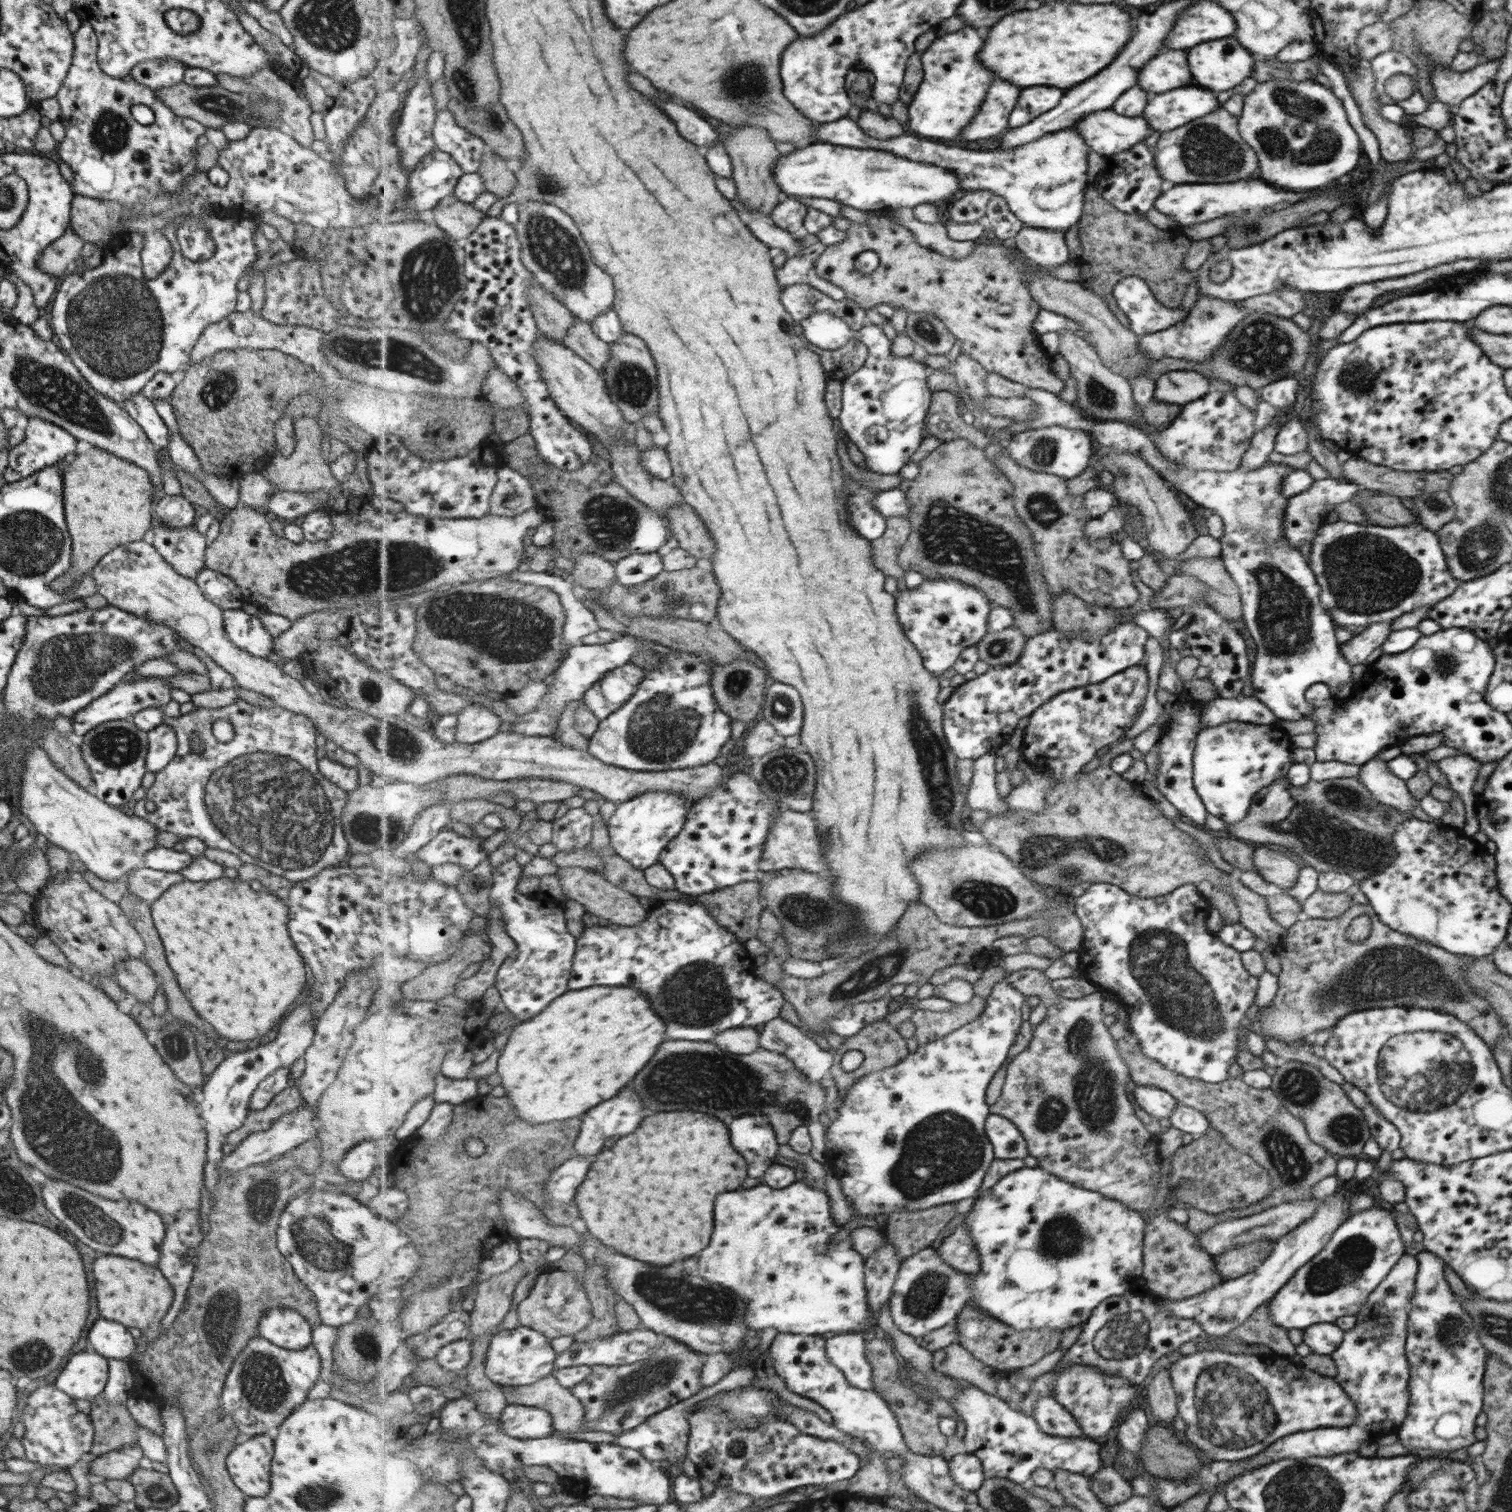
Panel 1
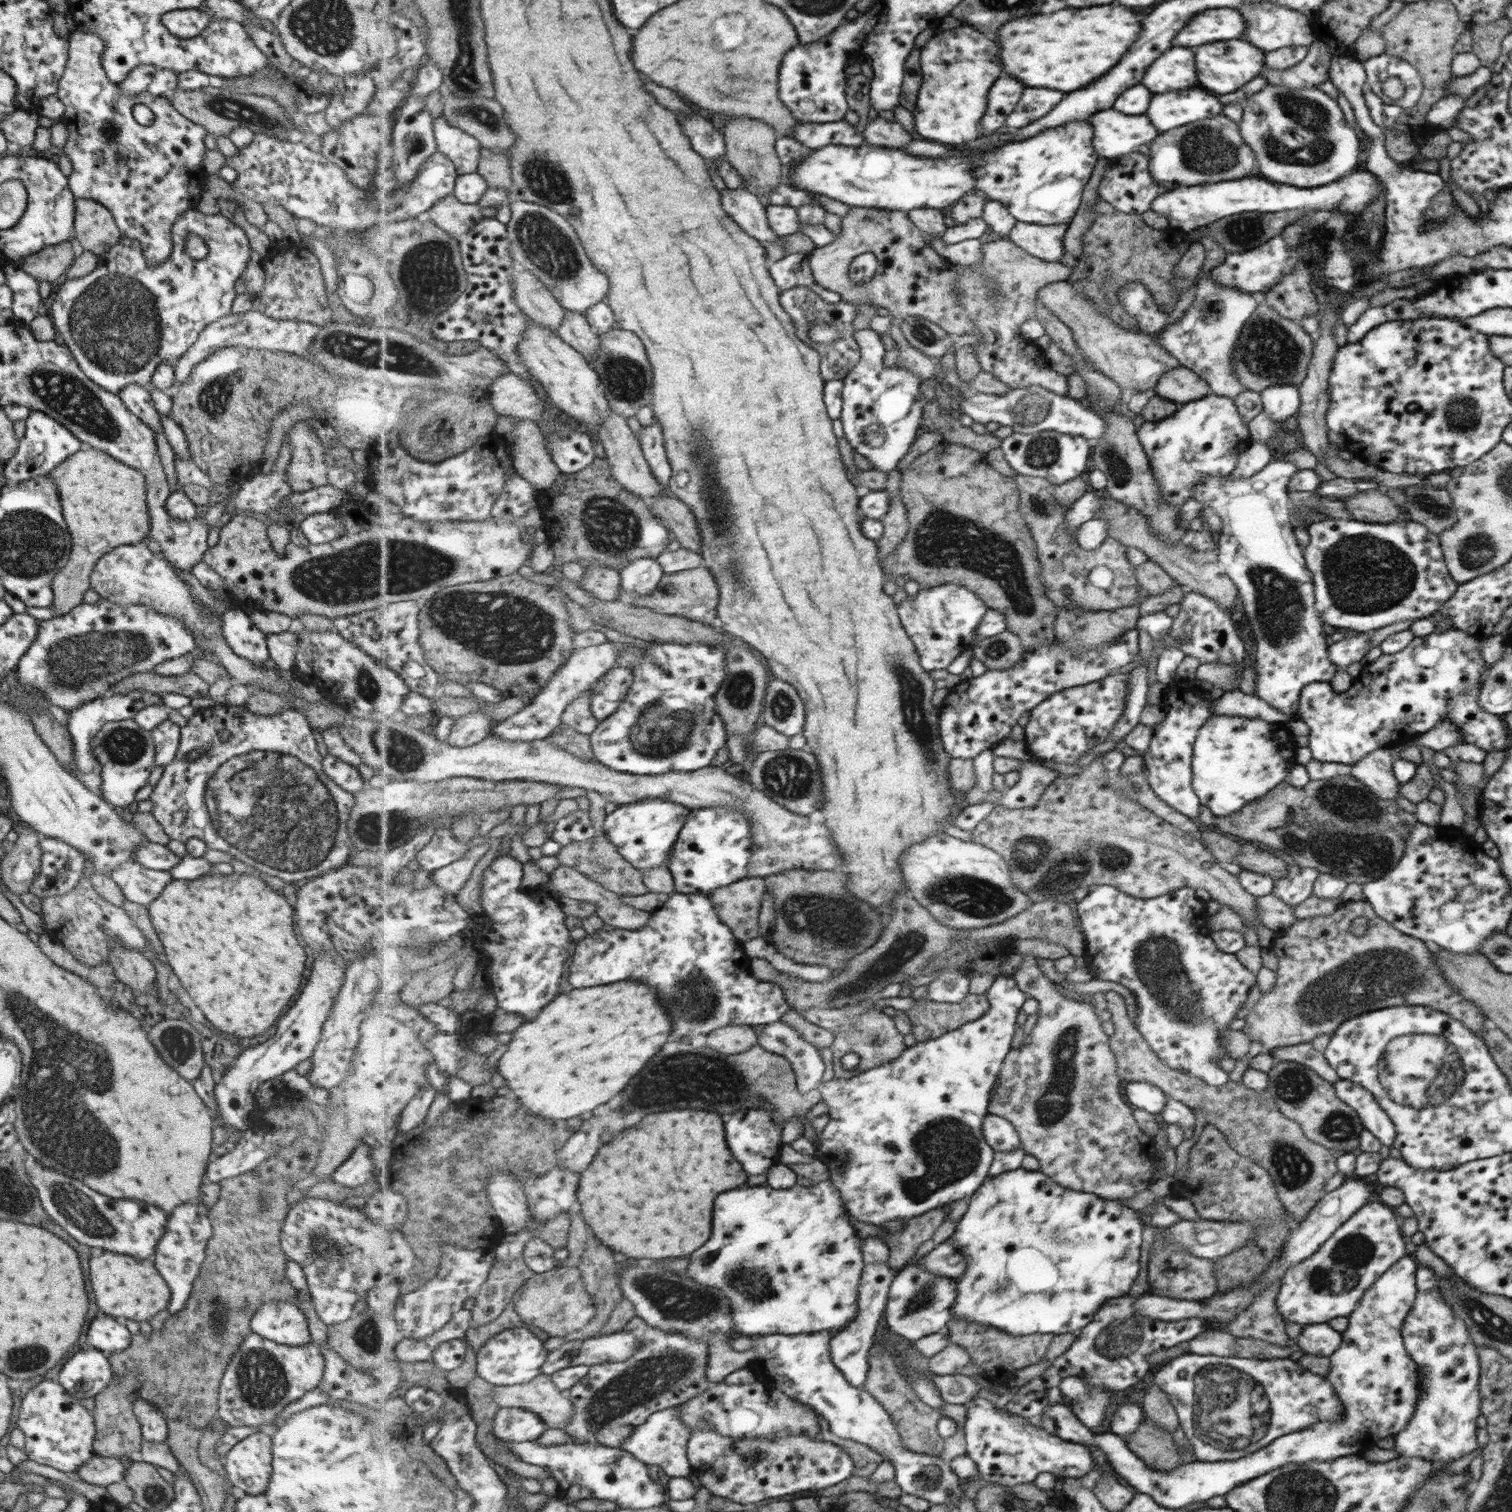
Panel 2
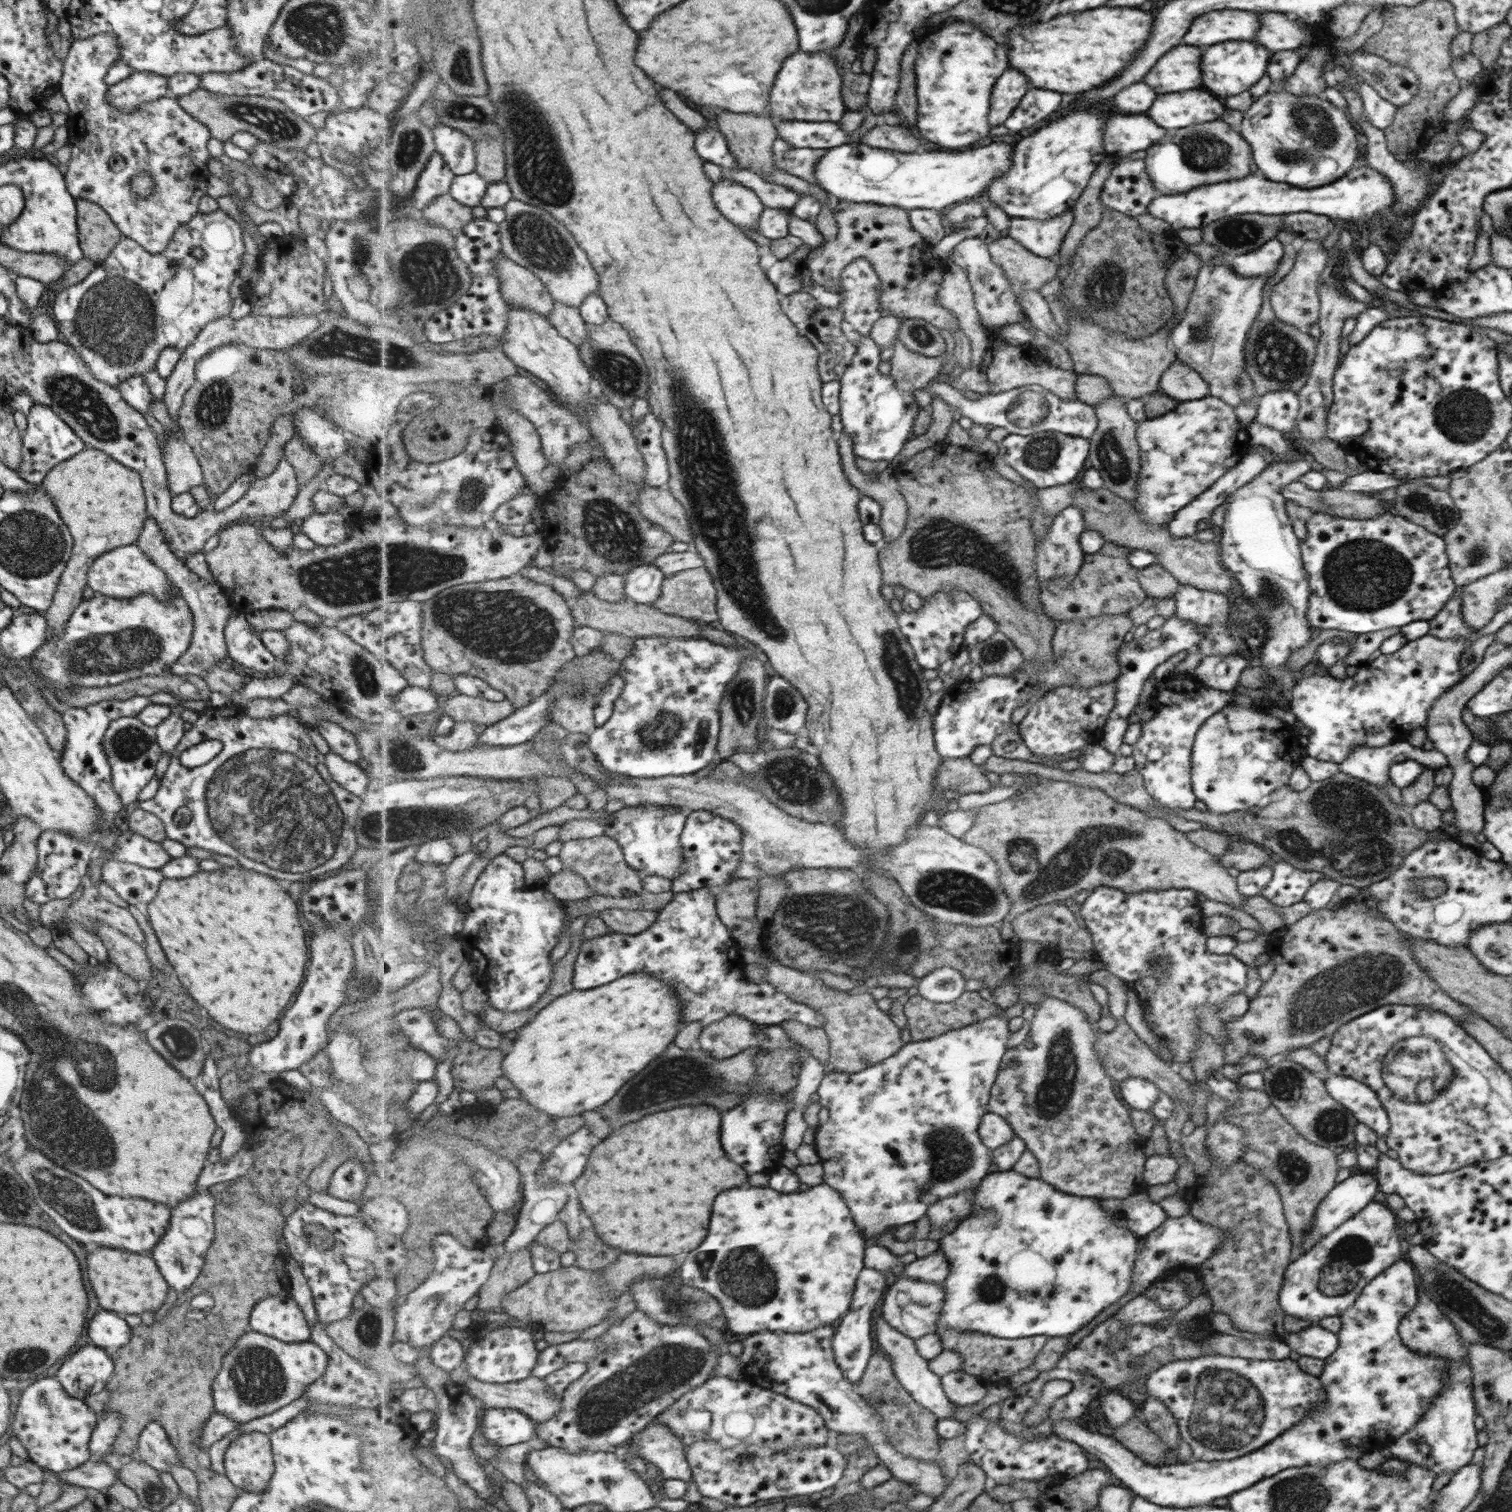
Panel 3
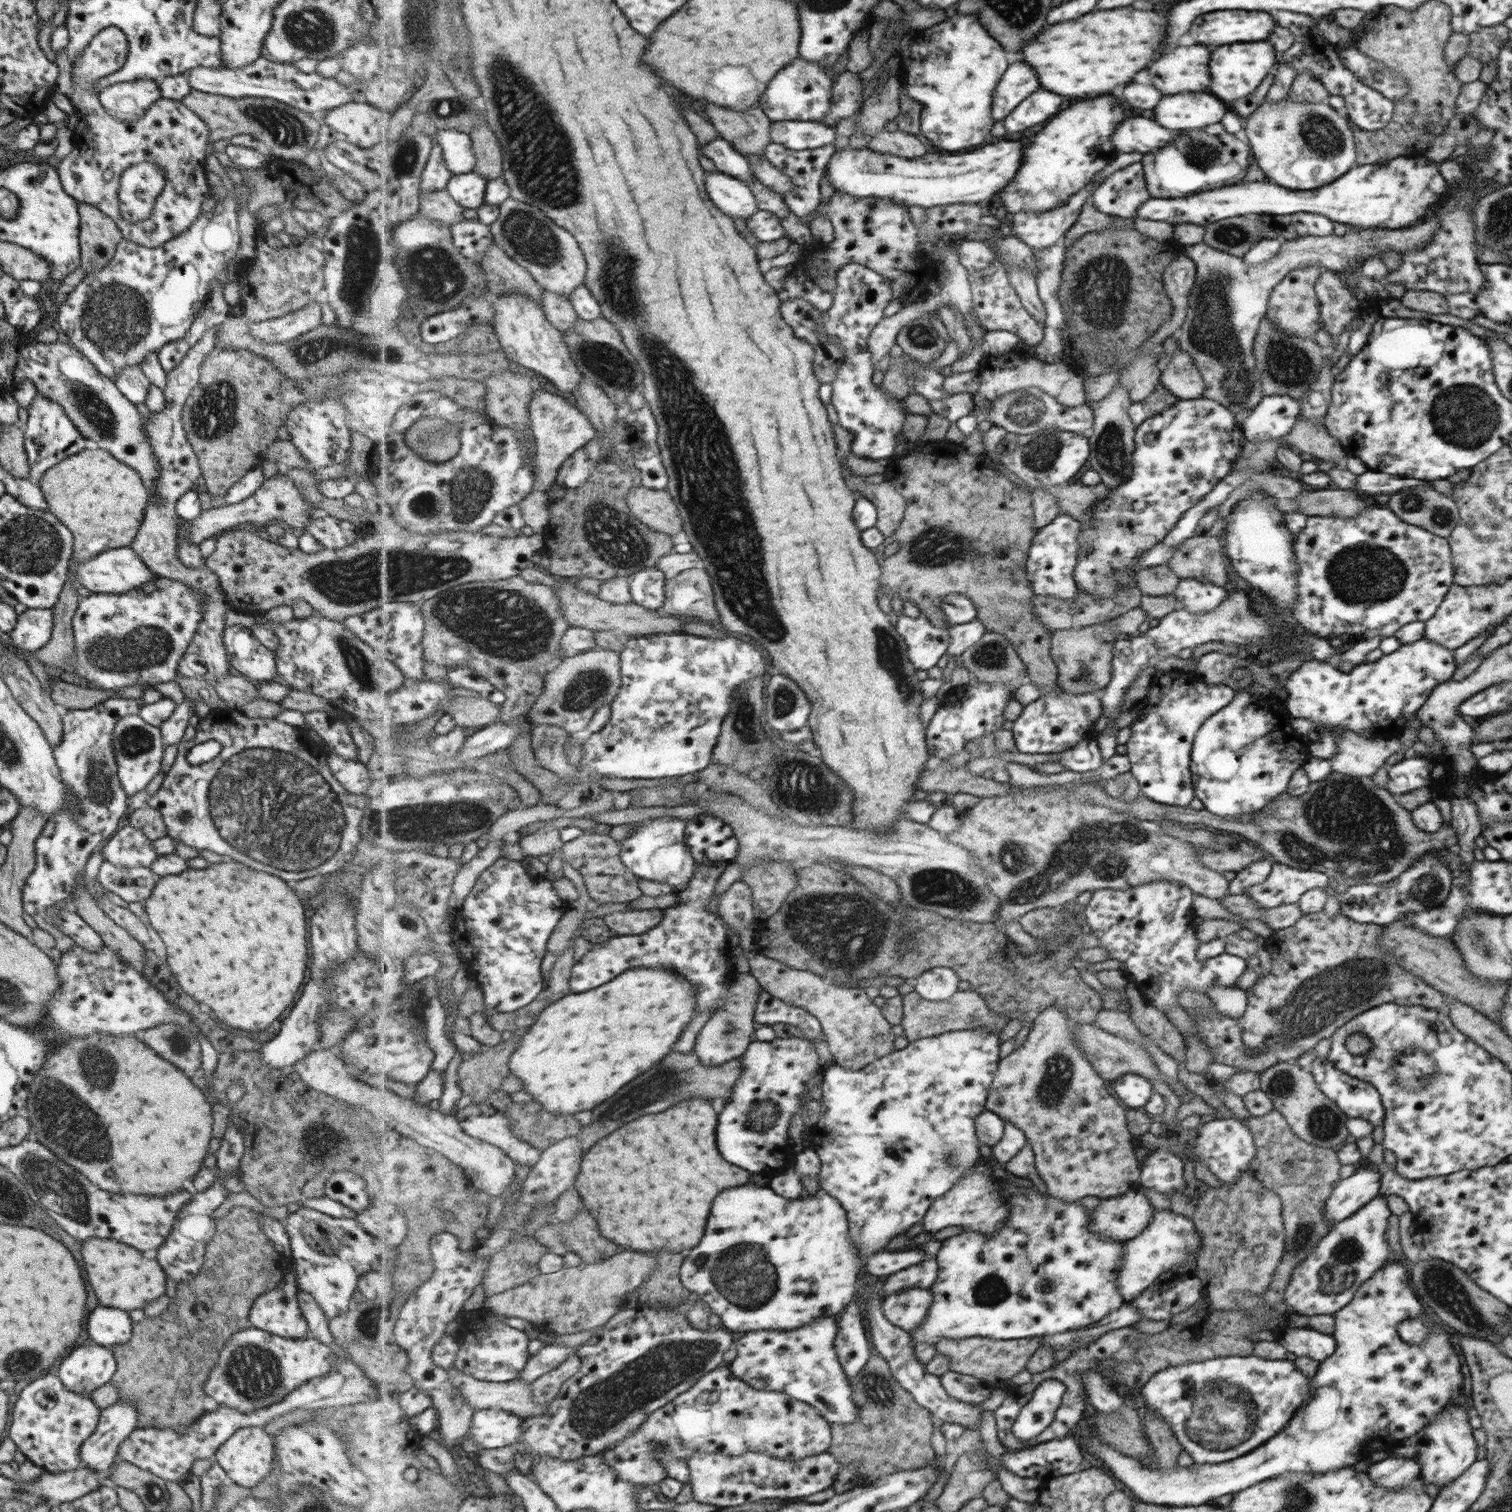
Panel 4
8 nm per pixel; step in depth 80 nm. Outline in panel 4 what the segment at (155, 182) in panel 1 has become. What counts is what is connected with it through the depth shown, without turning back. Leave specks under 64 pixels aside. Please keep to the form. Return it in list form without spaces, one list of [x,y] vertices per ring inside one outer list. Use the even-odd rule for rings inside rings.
[[[107,27],[95,34],[89,44],[86,44],[80,56],[70,63],[72,91],[69,92],[68,99],[71,107],[75,109],[73,114],[85,121],[87,127],[84,128],[84,132],[73,133],[73,148],[59,161],[56,173],[65,194],[68,194],[77,203],[90,204],[108,216],[117,225],[117,230],[123,239],[145,248],[155,248],[187,230],[187,227],[191,226],[191,223],[201,213],[201,200],[209,194],[206,183],[209,179],[205,176],[206,170],[204,169],[208,130],[206,124],[194,112],[183,106],[179,100],[159,98],[151,104],[151,107],[145,111],[145,116],[139,120],[117,120],[109,116],[99,103],[99,92],[92,90],[92,82],[116,72],[124,63],[127,54],[126,36],[117,27]],[[143,161],[158,164],[164,170],[166,181],[153,203],[150,216],[137,222],[129,222],[123,220],[119,214],[119,175],[132,164]]]

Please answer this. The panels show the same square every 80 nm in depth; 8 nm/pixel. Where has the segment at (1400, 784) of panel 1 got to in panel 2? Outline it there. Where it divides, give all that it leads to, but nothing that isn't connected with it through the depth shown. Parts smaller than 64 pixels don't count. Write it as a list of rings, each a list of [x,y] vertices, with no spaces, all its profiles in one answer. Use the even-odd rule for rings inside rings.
[[[1406,743],[1397,744],[1395,747],[1379,747],[1363,758],[1350,764],[1351,777],[1359,779],[1375,796],[1381,800],[1396,802],[1399,794],[1399,783],[1392,774],[1392,762],[1399,750],[1406,748]]]

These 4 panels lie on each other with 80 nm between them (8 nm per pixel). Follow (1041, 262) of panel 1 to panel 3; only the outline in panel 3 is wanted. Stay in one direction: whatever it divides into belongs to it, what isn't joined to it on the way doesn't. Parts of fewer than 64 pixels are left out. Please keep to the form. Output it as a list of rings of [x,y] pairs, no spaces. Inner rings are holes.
[[[1072,208],[1061,216],[1043,220],[1012,217],[1009,236],[1040,257],[1049,258],[1061,248],[1073,220]]]

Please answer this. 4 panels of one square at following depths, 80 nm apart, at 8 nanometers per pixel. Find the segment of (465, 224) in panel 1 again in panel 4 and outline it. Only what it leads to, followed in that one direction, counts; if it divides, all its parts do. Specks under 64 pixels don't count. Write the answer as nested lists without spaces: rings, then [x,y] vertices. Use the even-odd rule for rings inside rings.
[[[447,189],[423,193],[420,197],[420,216],[438,219],[449,226],[465,220],[463,209]]]

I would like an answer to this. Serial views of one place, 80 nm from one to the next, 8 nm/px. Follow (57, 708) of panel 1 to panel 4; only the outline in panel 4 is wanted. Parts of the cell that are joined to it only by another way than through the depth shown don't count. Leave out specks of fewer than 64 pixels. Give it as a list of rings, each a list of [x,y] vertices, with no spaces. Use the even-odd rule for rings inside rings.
[[[157,577],[155,582],[147,582],[143,584],[141,588],[133,588],[127,592],[121,594],[97,594],[89,593],[88,596],[83,597],[81,601],[78,601],[78,605],[74,610],[72,616],[72,631],[74,638],[74,654],[72,654],[72,660],[66,664],[66,668],[59,670],[57,676],[60,679],[64,679],[61,674],[69,674],[69,676],[77,676],[79,680],[83,680],[85,684],[89,682],[93,686],[99,686],[103,689],[123,688],[124,686],[133,686],[138,684],[139,686],[150,686],[159,684],[159,682],[169,682],[176,678],[177,665],[179,659],[183,656],[185,649],[188,647],[192,636],[196,633],[198,622],[202,617],[202,604],[204,604],[206,598],[197,591],[187,588],[185,584],[181,582],[173,582],[169,578]]]

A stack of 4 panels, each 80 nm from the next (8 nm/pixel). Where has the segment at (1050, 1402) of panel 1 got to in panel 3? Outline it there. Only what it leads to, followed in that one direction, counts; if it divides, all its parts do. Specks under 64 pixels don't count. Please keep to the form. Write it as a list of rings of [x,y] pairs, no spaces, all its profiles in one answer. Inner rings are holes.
[[[1399,1259],[1384,1273],[1379,1274],[1367,1285],[1354,1305],[1339,1315],[1341,1330],[1338,1336],[1338,1348],[1324,1358],[1324,1363],[1318,1376],[1326,1390],[1326,1404],[1319,1412],[1309,1414],[1295,1425],[1295,1430],[1287,1430],[1287,1434],[1280,1434],[1279,1438],[1271,1439],[1263,1450],[1247,1453],[1245,1456],[1232,1458],[1226,1461],[1197,1461],[1163,1465],[1154,1467],[1138,1455],[1133,1454],[1121,1446],[1113,1437],[1089,1432],[1077,1425],[1074,1420],[1060,1418],[1054,1422],[1051,1434],[1069,1442],[1078,1443],[1089,1454],[1097,1456],[1107,1470],[1124,1484],[1134,1496],[1140,1496],[1155,1503],[1157,1506],[1171,1507],[1172,1509],[1188,1509],[1205,1505],[1215,1498],[1229,1497],[1230,1494],[1246,1489],[1256,1482],[1269,1478],[1285,1468],[1299,1468],[1300,1466],[1327,1466],[1346,1458],[1357,1459],[1362,1454],[1379,1450],[1379,1447],[1407,1432],[1417,1421],[1430,1403],[1438,1397],[1439,1393],[1448,1384],[1448,1362],[1443,1357],[1432,1357],[1409,1350],[1400,1342],[1397,1333],[1400,1321],[1409,1310],[1413,1310],[1418,1303],[1418,1293],[1415,1290],[1415,1276],[1407,1259]]]

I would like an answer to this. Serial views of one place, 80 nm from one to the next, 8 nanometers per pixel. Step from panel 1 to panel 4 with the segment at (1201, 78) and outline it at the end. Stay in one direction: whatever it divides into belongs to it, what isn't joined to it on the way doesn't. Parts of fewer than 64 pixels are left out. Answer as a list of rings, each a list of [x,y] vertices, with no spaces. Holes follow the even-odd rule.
[[[1267,41],[1241,42],[1235,46],[1217,46],[1215,58],[1211,58],[1211,90],[1223,102],[1248,97],[1270,76],[1277,63],[1277,51]]]

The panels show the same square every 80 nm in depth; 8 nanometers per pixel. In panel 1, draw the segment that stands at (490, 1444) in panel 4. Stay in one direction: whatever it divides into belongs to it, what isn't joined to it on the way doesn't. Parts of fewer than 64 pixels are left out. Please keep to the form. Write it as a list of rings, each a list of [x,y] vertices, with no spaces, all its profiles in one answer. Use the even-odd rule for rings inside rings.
[[[509,1405],[500,1416],[502,1429],[513,1438],[548,1437],[555,1430],[554,1419],[550,1414],[539,1407]]]

